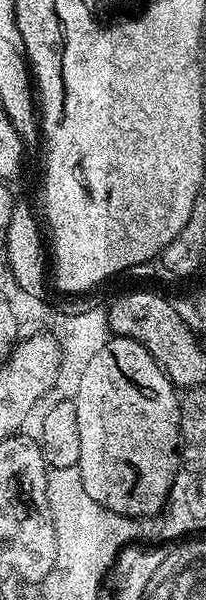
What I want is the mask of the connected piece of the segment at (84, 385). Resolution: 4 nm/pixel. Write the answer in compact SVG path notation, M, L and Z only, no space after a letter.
M110 337L107 344L103 344L103 348L99 348L99 352L95 352L94 358L87 364L87 368L83 368L83 372L75 379L77 391L71 394L71 401L75 404L75 416L79 420L79 460L76 467L81 472L83 480L83 488L87 492L87 496L91 496L91 500L95 500L100 506L106 506L111 512L116 514L125 514L129 518L148 519L150 516L160 515L169 497L169 490L172 488L179 472L179 439L181 436L181 408L179 405L179 394L161 365L151 356L151 352L147 352L147 348L143 348L135 340L130 338Z

